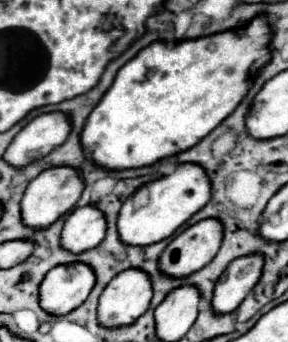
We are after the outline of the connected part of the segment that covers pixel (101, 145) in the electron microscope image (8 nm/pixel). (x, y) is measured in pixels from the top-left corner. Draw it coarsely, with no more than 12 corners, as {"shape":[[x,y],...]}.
{"shape":[[270,24],[152,42],[80,146],[102,170],[208,136],[270,62]]}

